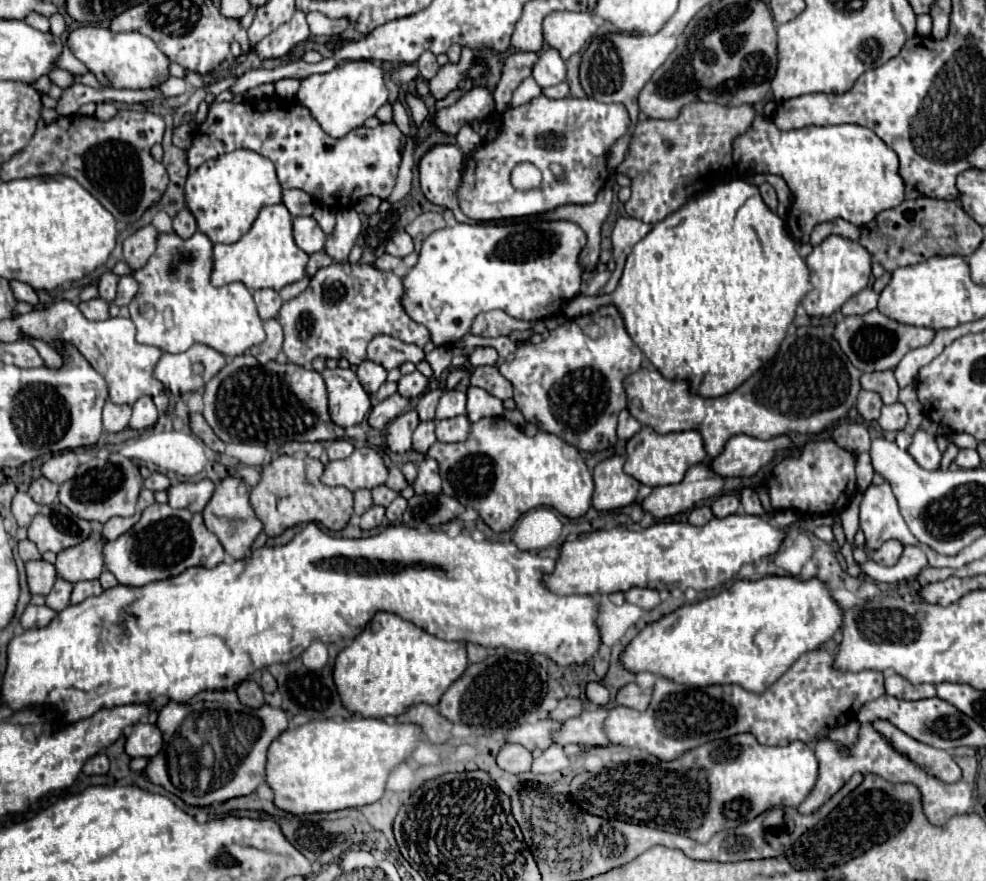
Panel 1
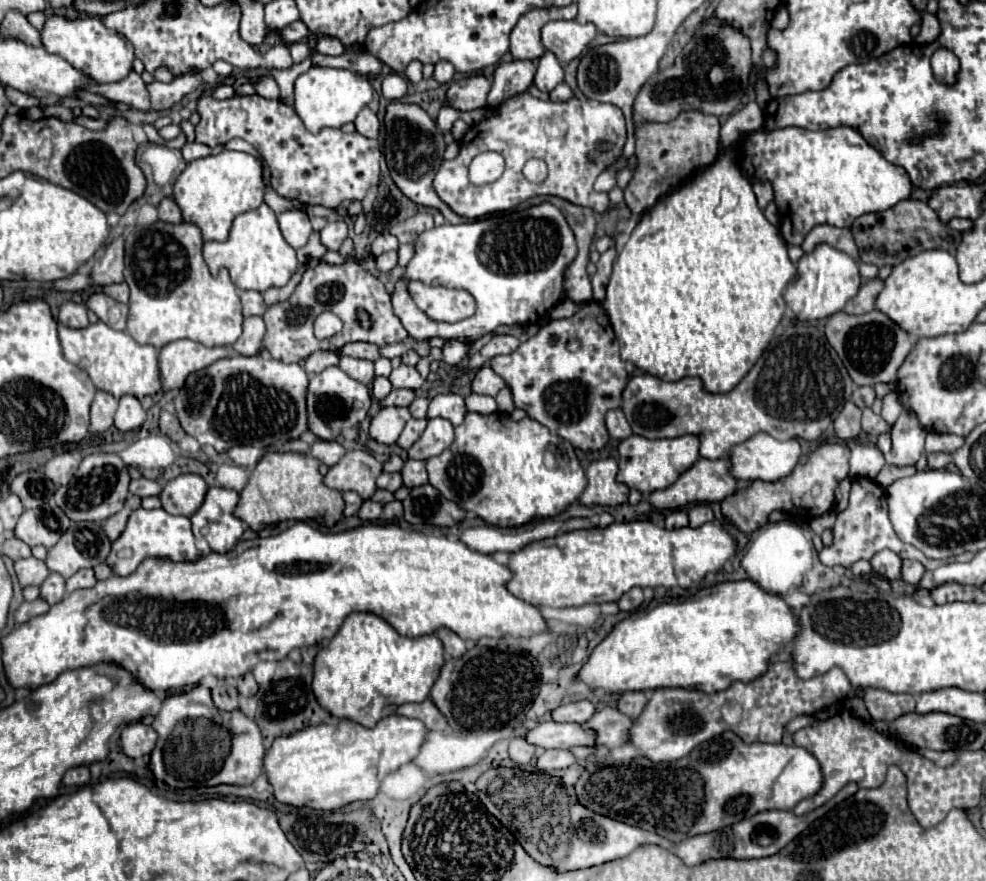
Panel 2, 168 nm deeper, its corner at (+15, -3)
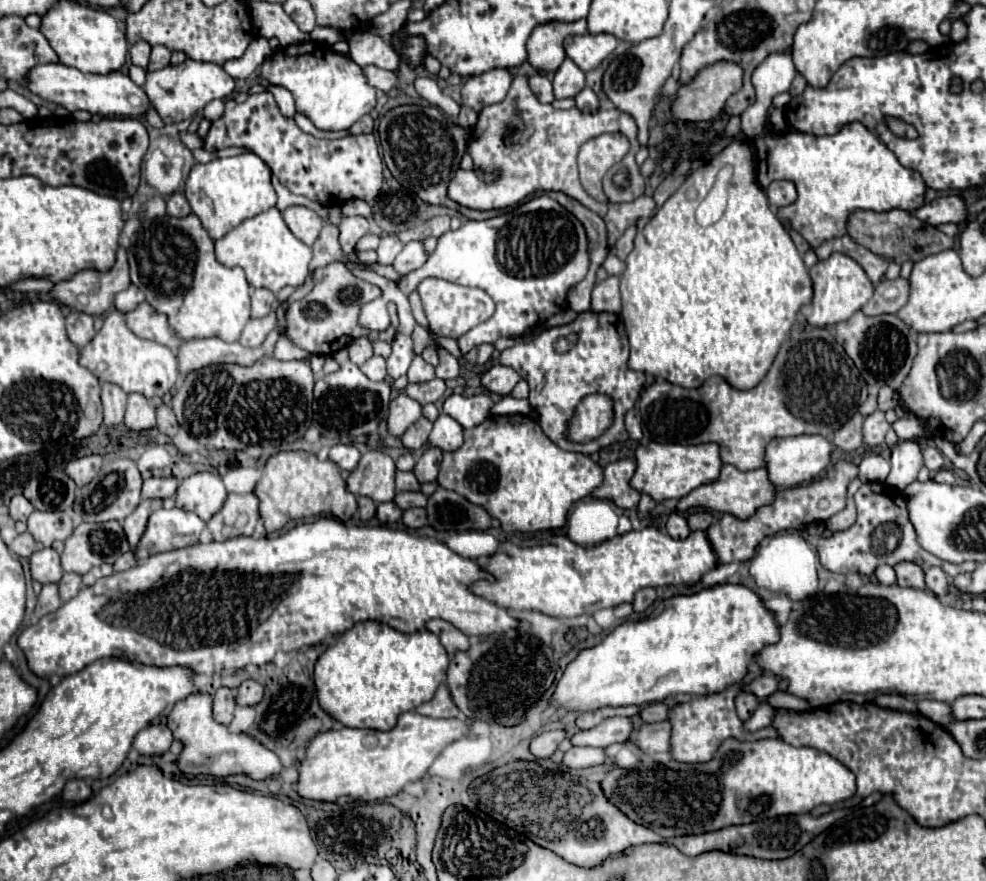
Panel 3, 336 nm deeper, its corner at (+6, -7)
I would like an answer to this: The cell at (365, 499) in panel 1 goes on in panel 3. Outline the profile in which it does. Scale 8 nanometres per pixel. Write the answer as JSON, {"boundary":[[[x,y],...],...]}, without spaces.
{"boundary":[[[358,496],[358,514],[360,514],[360,520],[364,522],[372,520],[376,514],[376,504],[366,496]]]}

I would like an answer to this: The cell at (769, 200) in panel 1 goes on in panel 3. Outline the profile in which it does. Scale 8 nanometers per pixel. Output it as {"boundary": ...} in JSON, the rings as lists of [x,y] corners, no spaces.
{"boundary":[[[776,180],[766,188],[766,194],[772,206],[788,206],[796,200],[796,186],[788,180]]]}

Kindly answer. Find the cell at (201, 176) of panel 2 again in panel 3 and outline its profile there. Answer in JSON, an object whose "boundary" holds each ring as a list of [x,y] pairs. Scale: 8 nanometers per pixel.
{"boundary":[[[252,152],[230,158],[214,158],[208,164],[194,164],[188,174],[184,194],[192,206],[192,212],[200,218],[212,240],[222,238],[242,220],[276,206],[276,192],[270,182],[270,168]]]}

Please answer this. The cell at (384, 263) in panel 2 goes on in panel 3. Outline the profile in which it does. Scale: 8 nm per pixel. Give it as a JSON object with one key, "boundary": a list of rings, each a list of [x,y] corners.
{"boundary":[[[414,240],[414,242],[408,242],[404,246],[404,250],[396,256],[396,260],[394,260],[392,266],[394,266],[394,270],[398,274],[404,276],[404,274],[420,268],[426,262],[426,258],[428,258],[428,254],[424,250],[424,244],[418,242],[418,240]]]}

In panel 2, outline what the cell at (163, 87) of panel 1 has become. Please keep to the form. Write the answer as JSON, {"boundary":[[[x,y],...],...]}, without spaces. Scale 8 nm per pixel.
{"boundary":[[[131,72],[127,78],[123,78],[119,82],[113,82],[113,84],[89,82],[89,86],[85,90],[93,92],[93,94],[99,94],[99,96],[103,96],[107,100],[113,100],[113,102],[129,104],[135,110],[149,110],[151,108],[147,84],[143,82],[143,78],[137,72]]]}

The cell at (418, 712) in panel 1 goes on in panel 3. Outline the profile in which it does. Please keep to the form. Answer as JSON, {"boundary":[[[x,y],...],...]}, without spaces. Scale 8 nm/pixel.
{"boundary":[[[446,682],[440,684],[440,688],[436,690],[434,698],[430,702],[424,702],[416,708],[418,714],[430,716],[430,718],[462,718],[462,712],[458,710],[458,706],[454,706],[454,700],[450,698],[448,686]]]}

